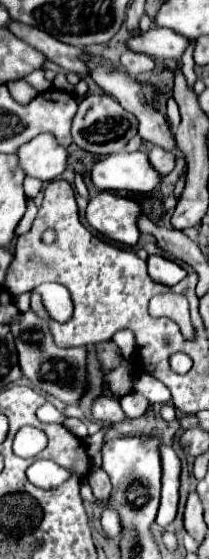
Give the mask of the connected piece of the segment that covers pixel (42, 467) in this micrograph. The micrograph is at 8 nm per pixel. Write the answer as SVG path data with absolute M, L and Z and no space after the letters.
M34 461L26 471L28 481L40 489L56 489L74 475L78 473L72 469L64 469L54 461Z

